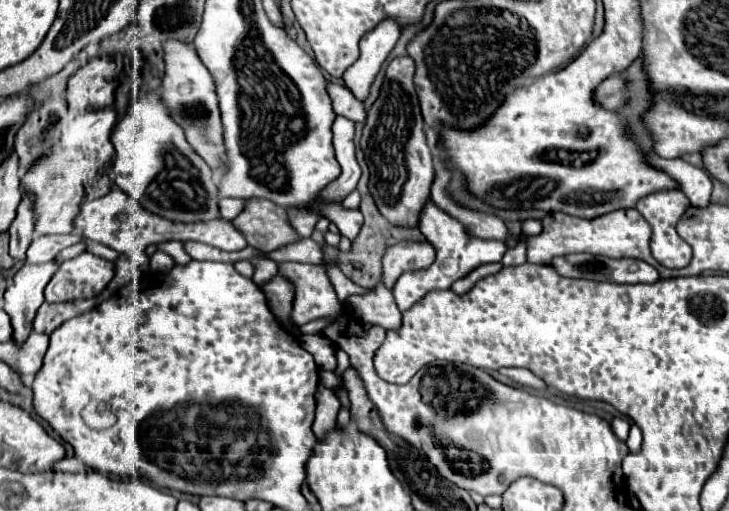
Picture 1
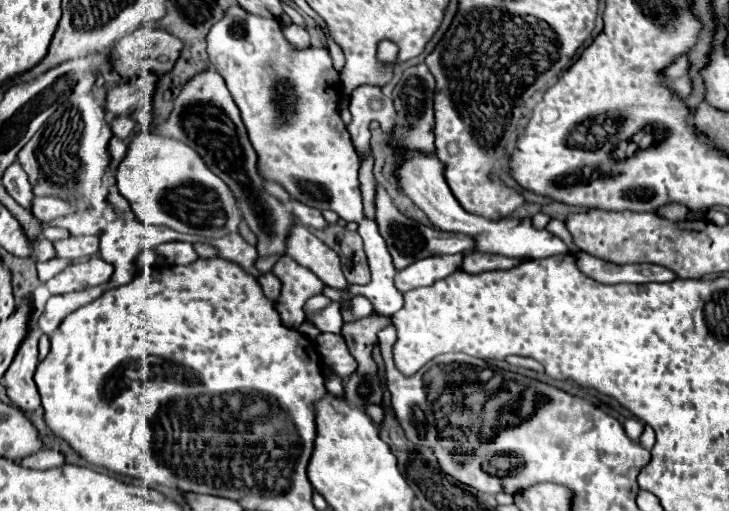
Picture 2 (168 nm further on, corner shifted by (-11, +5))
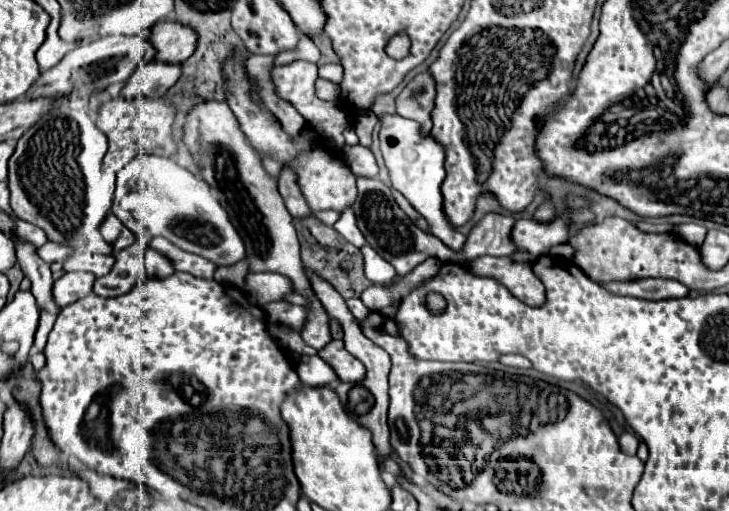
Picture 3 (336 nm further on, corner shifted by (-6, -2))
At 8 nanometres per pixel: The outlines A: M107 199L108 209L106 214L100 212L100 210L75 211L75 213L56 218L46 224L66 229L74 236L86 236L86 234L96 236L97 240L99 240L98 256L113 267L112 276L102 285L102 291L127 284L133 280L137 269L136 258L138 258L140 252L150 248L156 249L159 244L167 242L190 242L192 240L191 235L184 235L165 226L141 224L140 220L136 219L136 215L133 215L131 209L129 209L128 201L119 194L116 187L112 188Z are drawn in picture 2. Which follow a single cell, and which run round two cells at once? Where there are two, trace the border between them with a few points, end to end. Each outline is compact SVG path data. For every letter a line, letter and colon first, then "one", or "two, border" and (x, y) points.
A: one

